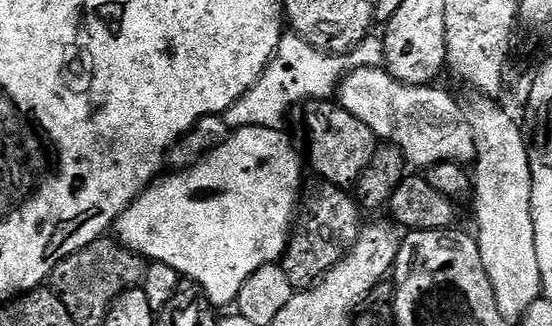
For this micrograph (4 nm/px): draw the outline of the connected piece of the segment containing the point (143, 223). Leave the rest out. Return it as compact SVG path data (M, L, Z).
M245 127L244 129L234 130L227 140L221 142L210 153L200 157L190 168L183 167L178 171L171 171L175 173L169 174L168 177L161 178L162 176L160 176L154 183L148 184L136 196L135 200L120 213L119 220L113 226L114 236L122 245L126 245L128 249L134 250L135 253L148 262L160 261L176 269L179 272L180 278L186 279L202 289L204 297L211 302L212 306L227 305L230 301L232 304L238 298L245 279L249 279L249 275L253 275L255 269L259 269L263 265L276 264L282 258L293 232L293 218L296 216L297 202L301 197L301 182L304 180L303 165L305 169L305 161L301 156L300 150L298 153L291 146L291 141L285 134L286 132L283 129L266 129L265 127Z

